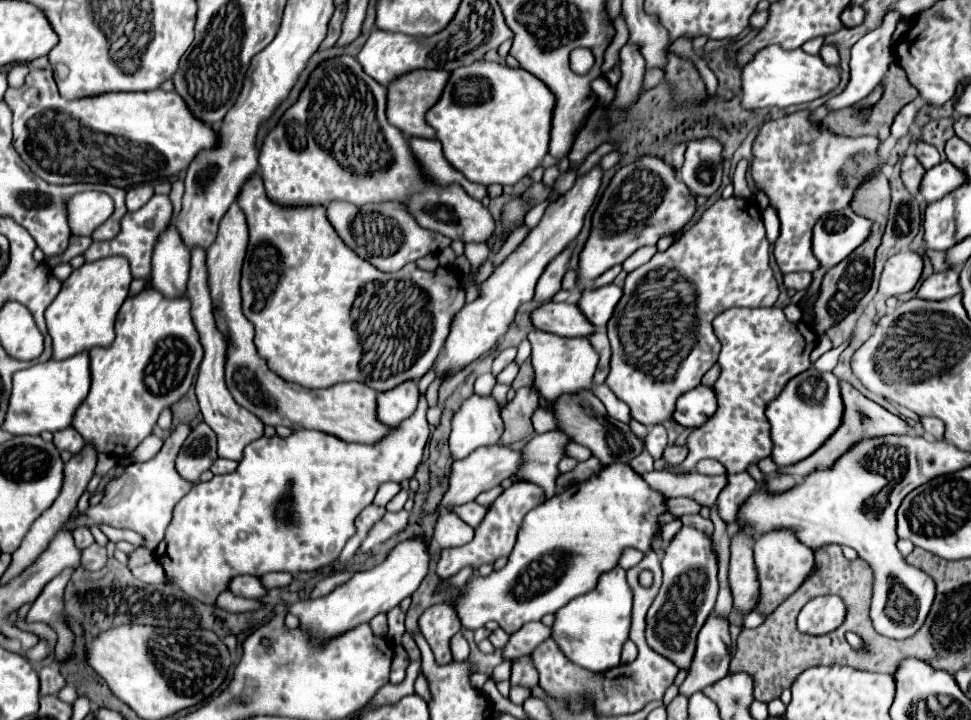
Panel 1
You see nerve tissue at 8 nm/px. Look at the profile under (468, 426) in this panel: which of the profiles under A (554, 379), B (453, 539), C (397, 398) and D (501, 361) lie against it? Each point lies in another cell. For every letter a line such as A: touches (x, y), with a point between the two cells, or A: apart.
A: apart
B: apart
C: apart
D: apart

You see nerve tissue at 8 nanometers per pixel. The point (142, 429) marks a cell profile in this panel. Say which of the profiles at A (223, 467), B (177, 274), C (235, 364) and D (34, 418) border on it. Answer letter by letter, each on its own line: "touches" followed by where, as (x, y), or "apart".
A: apart
B: touches (164, 294)
C: apart
D: touches (88, 390)

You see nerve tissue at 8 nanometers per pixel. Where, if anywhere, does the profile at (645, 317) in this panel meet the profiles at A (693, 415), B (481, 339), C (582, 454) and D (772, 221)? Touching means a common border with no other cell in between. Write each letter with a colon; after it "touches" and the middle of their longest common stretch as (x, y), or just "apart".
A: touches (680, 395)
B: apart
C: apart
D: touches (765, 228)

